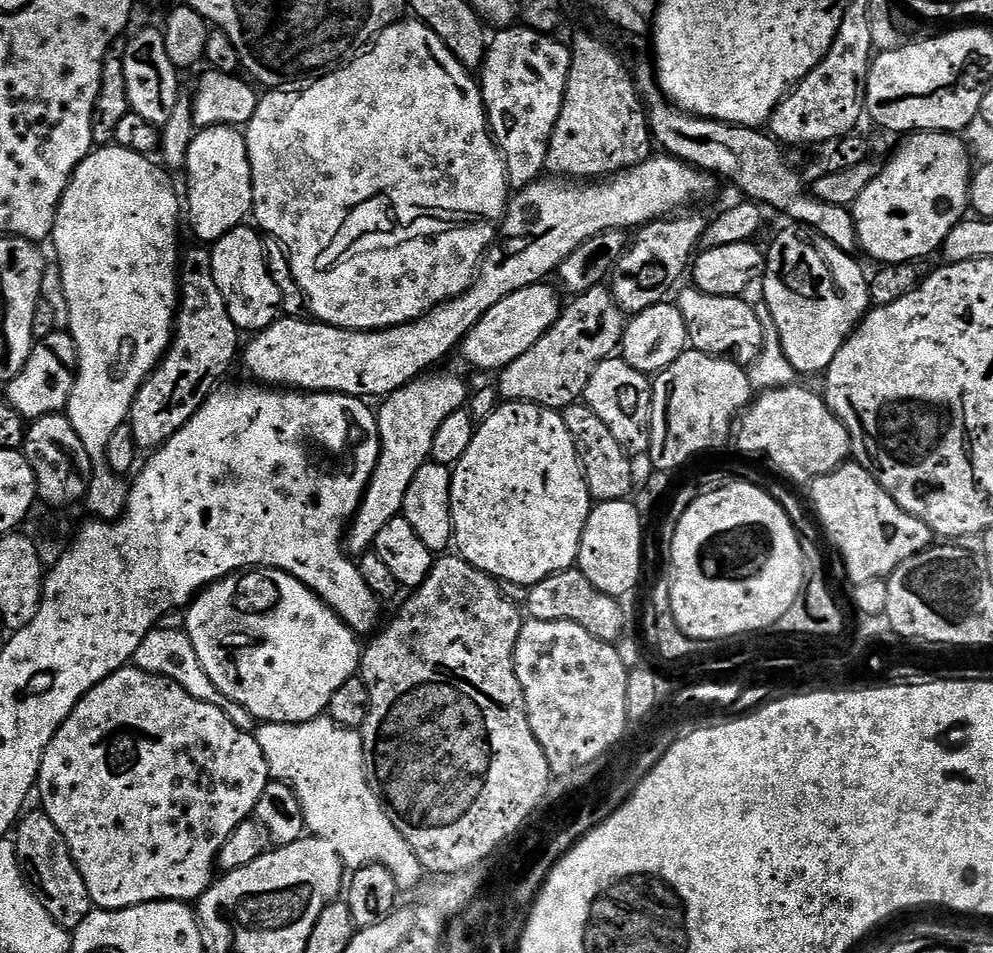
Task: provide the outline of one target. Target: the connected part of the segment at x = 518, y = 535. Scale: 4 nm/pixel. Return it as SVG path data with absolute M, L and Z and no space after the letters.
M511 402L501 403L496 412L490 414L490 418L479 421L474 434L474 442L470 442L466 454L462 454L462 458L452 468L450 502L452 503L452 534L455 551L463 556L466 562L470 562L478 570L491 576L493 580L503 582L505 585L521 584L521 589L524 590L531 588L533 584L542 582L542 578L550 578L576 564L582 542L582 530L586 526L586 518L592 513L594 507L592 495L586 486L584 466L580 463L579 454L576 453L576 443L572 440L572 432L566 430L563 415L555 408L544 408L540 404L513 404Z

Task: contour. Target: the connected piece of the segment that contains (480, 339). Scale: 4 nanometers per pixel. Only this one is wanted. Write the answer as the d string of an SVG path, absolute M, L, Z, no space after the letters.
M541 282L522 290L514 290L514 294L510 294L510 298L502 298L498 306L490 306L490 310L482 314L478 326L474 326L474 330L470 330L470 334L464 337L462 353L464 352L465 362L472 368L496 374L500 369L510 366L514 358L522 358L522 354L526 354L526 350L530 350L530 346L538 342L538 338L545 336L560 317L561 293L550 285L551 283Z

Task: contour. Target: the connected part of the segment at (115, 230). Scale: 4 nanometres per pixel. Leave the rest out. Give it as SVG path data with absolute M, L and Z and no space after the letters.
M100 146L89 152L87 158L76 167L76 173L66 186L66 190L60 199L60 205L54 218L54 226L50 237L50 244L56 247L58 267L62 274L62 290L66 290L66 302L70 306L70 322L67 331L76 344L76 354L78 357L78 371L76 373L76 385L68 399L66 415L68 421L74 426L78 438L82 438L82 446L86 446L86 454L90 454L92 459L92 481L88 487L86 505L92 511L93 517L105 522L120 519L124 515L124 507L128 501L129 481L123 476L116 476L110 470L108 463L108 443L110 434L118 430L128 419L128 412L132 409L134 398L138 394L140 387L144 385L148 376L159 366L168 351L174 335L174 325L178 308L178 269L182 259L182 247L180 248L180 220L182 224L182 196L176 193L176 188L172 185L172 180L167 176L159 163L155 164L155 159L138 154L134 150L126 150L119 146Z

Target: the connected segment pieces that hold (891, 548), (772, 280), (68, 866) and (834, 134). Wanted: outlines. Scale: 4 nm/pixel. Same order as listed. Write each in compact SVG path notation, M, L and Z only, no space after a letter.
M845 463L835 472L811 481L812 508L830 543L844 559L844 572L853 585L883 580L906 558L933 547L934 533L914 514L906 514L861 464Z
M787 226L772 240L772 245L766 248L766 259L762 269L762 284L764 280L764 296L762 296L762 303L770 310L770 314L774 318L774 326L778 330L778 338L780 345L790 366L794 366L797 374L804 374L804 372L820 372L819 374L827 373L830 362L834 362L834 354L838 354L838 350L843 344L848 341L848 336L851 332L856 331L856 325L864 319L866 313L870 308L870 301L868 299L869 281L866 279L866 272L856 265L856 256L838 250L830 242L826 242L826 238L822 238L817 232L811 231L803 226Z
M43 810L35 811L25 811L14 829L16 857L20 863L20 870L38 902L42 902L46 914L50 914L50 918L54 918L58 926L75 930L94 910L90 890L86 890L86 882L82 882L82 874L78 874L78 866L58 826L50 822Z
M849 3L838 26L838 34L822 62L818 62L818 66L814 66L814 70L810 70L810 74L806 74L806 78L801 80L772 111L772 117L766 125L772 139L781 146L789 144L792 148L808 148L811 144L819 146L849 135L855 129L852 127L855 126L856 119L862 116L862 85L868 76L868 66L873 59L874 49L870 38L870 14L867 3Z

